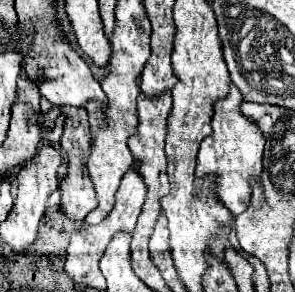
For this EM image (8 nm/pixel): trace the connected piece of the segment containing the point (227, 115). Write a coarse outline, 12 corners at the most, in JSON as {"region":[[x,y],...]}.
{"region":[[231,83],[213,103],[197,177],[219,175],[217,197],[233,215],[249,207],[265,135],[239,109]]}

